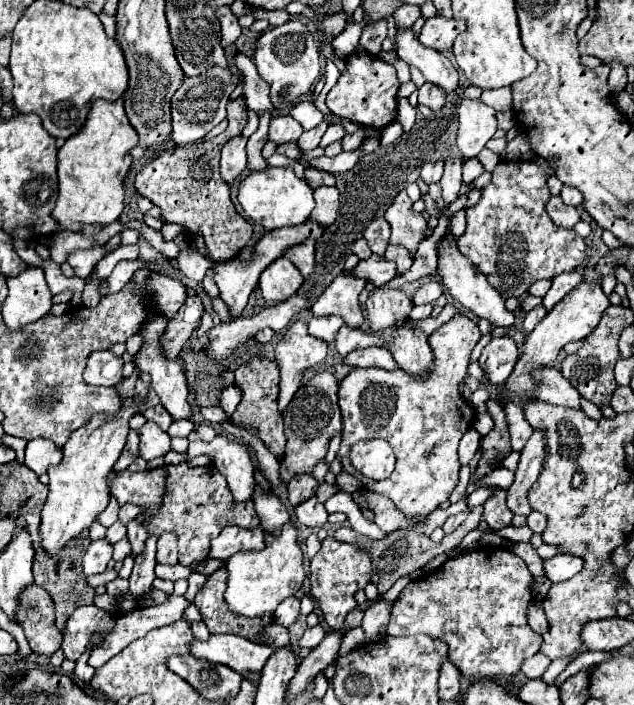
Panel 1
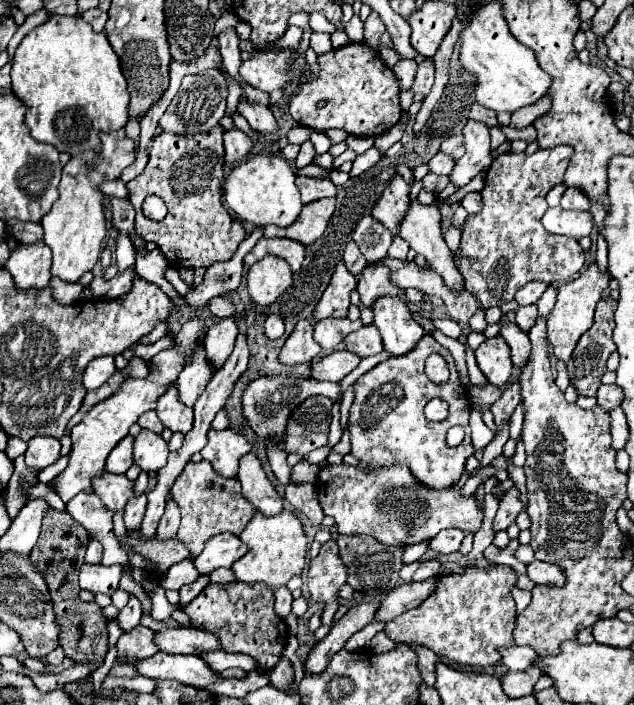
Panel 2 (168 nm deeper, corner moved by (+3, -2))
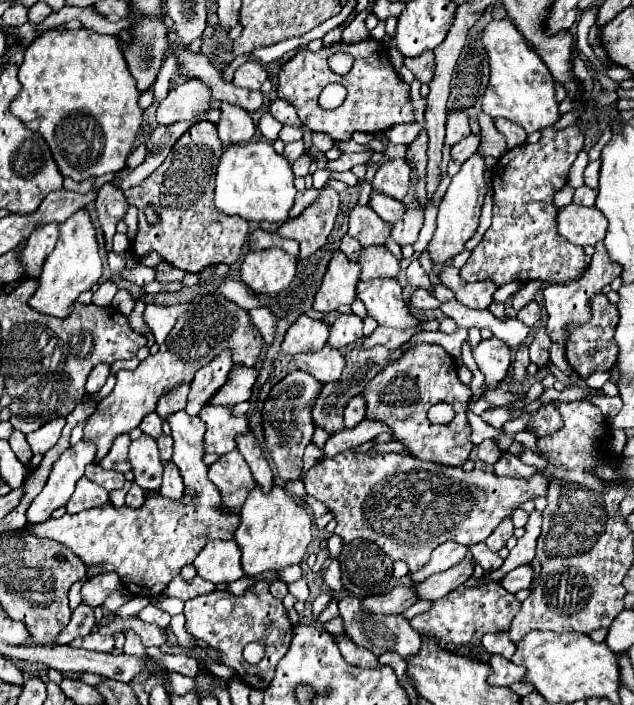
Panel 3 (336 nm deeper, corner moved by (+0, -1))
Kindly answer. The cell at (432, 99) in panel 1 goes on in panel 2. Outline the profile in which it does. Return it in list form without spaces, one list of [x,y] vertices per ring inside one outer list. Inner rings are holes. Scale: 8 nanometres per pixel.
[[[422,60],[418,64],[418,70],[416,70],[412,92],[426,96],[430,92],[432,84],[434,84],[434,62],[432,60]]]

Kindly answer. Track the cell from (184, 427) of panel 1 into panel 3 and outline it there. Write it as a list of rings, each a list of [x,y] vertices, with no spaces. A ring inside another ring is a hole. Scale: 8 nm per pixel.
[[[161,435],[161,439],[157,439],[157,443],[159,443],[159,451],[161,451],[163,463],[171,461],[171,455],[173,455],[173,437],[171,435]]]

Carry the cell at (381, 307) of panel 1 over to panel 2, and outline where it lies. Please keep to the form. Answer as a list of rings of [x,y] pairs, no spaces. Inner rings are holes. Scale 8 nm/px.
[[[368,264],[360,272],[356,290],[362,298],[362,304],[368,308],[382,296],[398,296],[398,288],[390,284],[390,272],[386,272],[382,264]]]

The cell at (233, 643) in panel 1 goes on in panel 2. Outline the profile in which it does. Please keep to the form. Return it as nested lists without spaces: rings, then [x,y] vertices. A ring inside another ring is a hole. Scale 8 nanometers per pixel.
[[[144,614],[140,620],[142,626],[154,632],[154,642],[160,652],[168,654],[200,654],[208,650],[220,650],[218,640],[204,630],[196,628],[174,628],[166,622],[156,622],[152,616]]]

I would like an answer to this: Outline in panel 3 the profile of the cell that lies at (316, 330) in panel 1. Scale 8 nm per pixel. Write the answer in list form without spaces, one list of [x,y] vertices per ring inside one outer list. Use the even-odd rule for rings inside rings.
[[[337,315],[333,325],[329,327],[329,339],[327,345],[341,349],[345,345],[351,345],[363,337],[363,321],[357,315]]]

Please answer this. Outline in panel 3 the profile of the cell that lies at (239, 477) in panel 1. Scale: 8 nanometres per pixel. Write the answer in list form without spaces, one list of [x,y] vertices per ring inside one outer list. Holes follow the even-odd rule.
[[[203,407],[199,417],[207,425],[205,453],[215,453],[219,457],[231,453],[237,447],[237,435],[249,431],[245,415],[233,417],[229,407]]]

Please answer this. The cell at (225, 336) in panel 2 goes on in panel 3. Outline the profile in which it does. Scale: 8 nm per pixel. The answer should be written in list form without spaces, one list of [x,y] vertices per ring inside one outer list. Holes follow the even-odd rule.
[[[223,349],[217,357],[213,357],[213,361],[209,361],[205,367],[201,367],[195,373],[185,407],[189,415],[199,415],[203,405],[211,399],[213,391],[217,391],[217,387],[225,383],[231,367],[233,367],[233,353],[229,349]]]

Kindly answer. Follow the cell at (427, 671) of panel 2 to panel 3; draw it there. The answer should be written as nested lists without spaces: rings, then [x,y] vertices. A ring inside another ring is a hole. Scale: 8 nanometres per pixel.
[[[345,595],[341,601],[339,601],[339,615],[343,617],[345,621],[345,633],[361,647],[373,651],[375,655],[381,655],[385,651],[397,651],[401,657],[409,659],[413,655],[417,655],[417,651],[421,651],[421,645],[423,645],[423,639],[417,631],[413,631],[413,627],[409,627],[409,621],[403,619],[401,615],[361,615],[361,607],[359,607],[359,601],[357,597],[351,597],[351,595]]]

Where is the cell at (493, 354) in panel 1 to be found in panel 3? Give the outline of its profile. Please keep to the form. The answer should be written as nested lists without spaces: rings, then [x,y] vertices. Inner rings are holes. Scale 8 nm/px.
[[[491,337],[483,339],[475,349],[473,357],[477,361],[479,371],[485,375],[485,387],[497,389],[499,383],[505,379],[507,369],[511,365],[511,351],[501,343],[501,339]]]

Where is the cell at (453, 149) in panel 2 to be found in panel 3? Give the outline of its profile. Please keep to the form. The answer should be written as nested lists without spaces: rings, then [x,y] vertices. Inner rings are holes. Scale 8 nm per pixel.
[[[451,113],[447,117],[447,135],[445,135],[445,145],[453,147],[455,143],[459,143],[461,139],[469,137],[471,129],[469,129],[469,117],[465,113]]]

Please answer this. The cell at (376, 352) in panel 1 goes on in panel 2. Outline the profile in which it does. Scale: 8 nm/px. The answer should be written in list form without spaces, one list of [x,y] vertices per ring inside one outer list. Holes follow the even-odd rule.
[[[332,352],[328,356],[324,356],[322,360],[312,364],[312,372],[310,376],[314,380],[328,380],[328,382],[340,382],[344,376],[348,376],[356,366],[358,366],[360,358],[352,352]]]

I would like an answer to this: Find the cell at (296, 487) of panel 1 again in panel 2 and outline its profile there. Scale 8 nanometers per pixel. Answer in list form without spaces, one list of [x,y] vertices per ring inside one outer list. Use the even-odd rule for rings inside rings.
[[[300,460],[294,468],[292,468],[292,482],[310,482],[314,484],[316,482],[316,472],[320,470],[320,466],[316,464],[310,464],[308,460]]]

